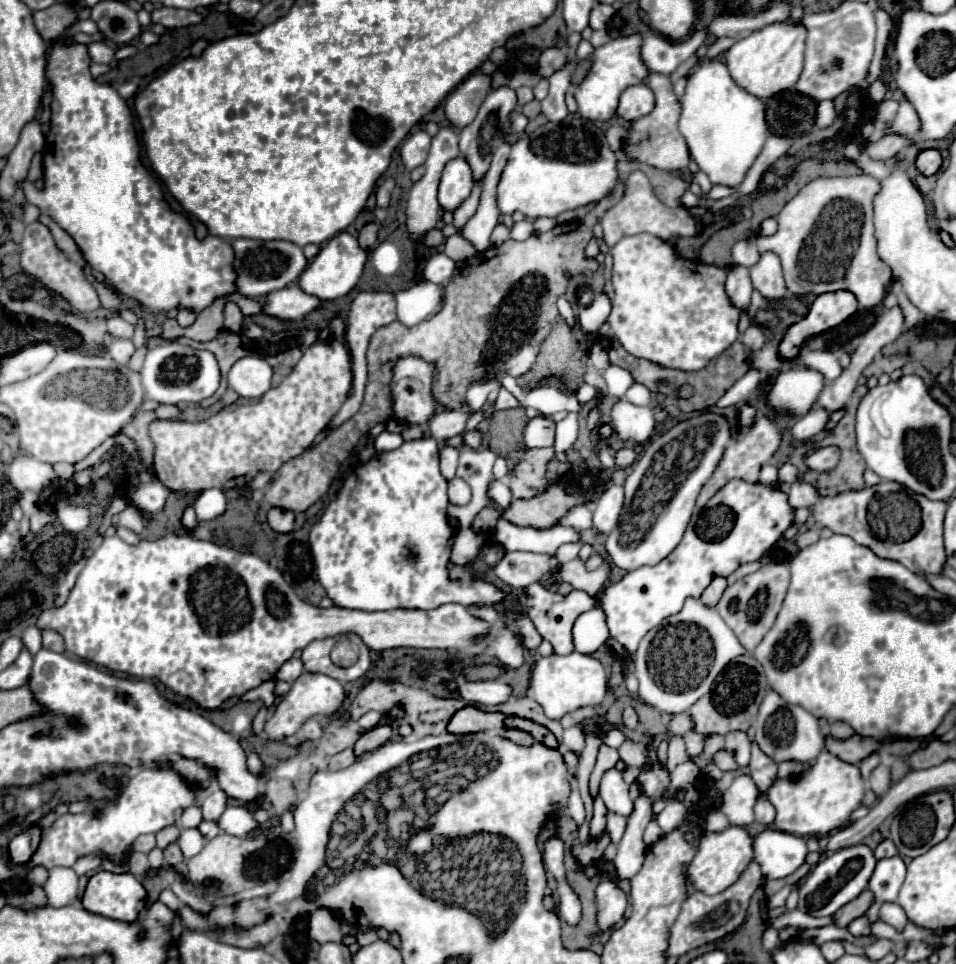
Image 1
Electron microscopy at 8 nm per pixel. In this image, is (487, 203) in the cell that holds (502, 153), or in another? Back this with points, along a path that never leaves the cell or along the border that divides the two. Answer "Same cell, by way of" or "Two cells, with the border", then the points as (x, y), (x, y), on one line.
Same cell, by way of (490, 178)

